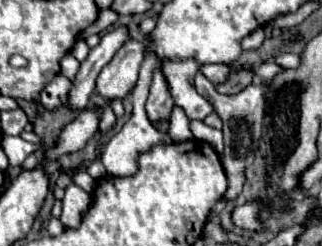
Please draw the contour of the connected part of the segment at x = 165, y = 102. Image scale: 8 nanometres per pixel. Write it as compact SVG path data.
M157 69L153 73L153 81L151 81L151 91L149 91L149 99L145 103L145 111L151 123L159 123L163 119L169 119L169 113L173 109L173 99L169 95L167 89L167 81L163 77L163 71Z

